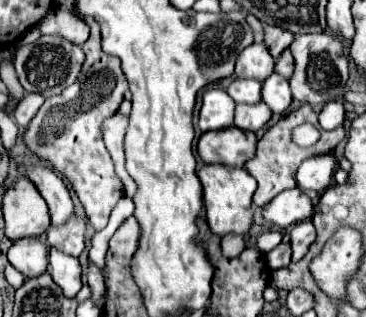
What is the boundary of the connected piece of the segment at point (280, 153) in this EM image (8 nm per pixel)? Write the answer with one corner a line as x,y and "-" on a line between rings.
301,104
299,110
293,110
289,112
285,118
281,118
275,126
271,126
263,138
259,140
259,146
257,146
257,154
245,164
247,172
259,182
259,188
253,196
253,202
255,206
265,206
267,202
271,202
279,192
287,190
287,188
295,188
295,172
299,168
299,164
305,160
305,158
313,158
313,156
321,156
321,154
329,154
333,152
339,142
345,138
345,130
343,128
335,128
331,132
325,132
321,130
321,142
313,148
299,148
291,142
291,130
299,124
305,124
305,122
311,122
315,126
319,126
319,120
317,120
317,112
311,104

